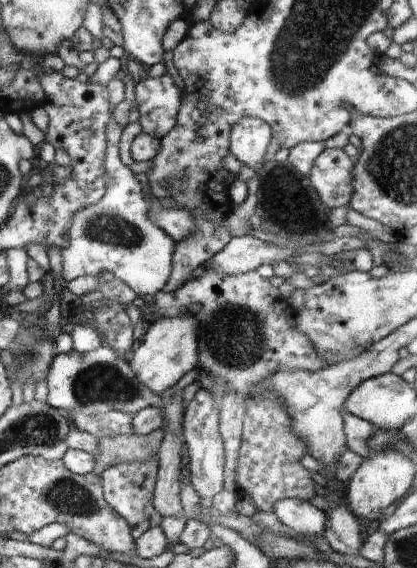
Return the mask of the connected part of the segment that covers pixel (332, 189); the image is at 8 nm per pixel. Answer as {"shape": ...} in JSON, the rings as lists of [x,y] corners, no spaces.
{"shape":[[[326,149],[315,158],[309,178],[326,209],[349,205],[354,164],[354,159],[342,149]]]}

